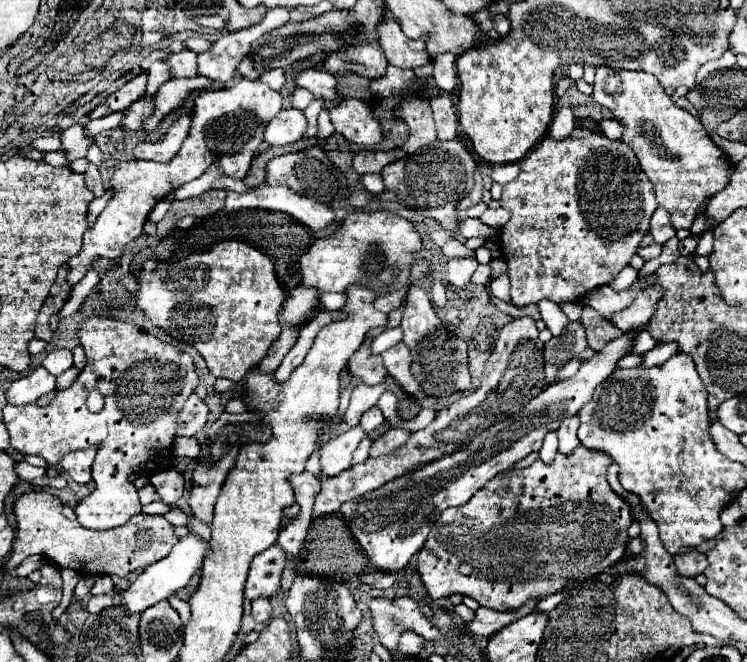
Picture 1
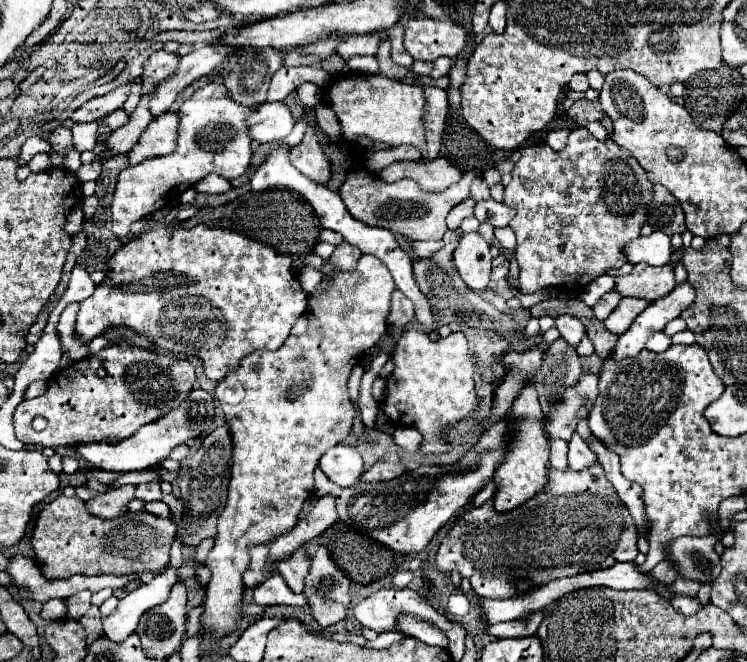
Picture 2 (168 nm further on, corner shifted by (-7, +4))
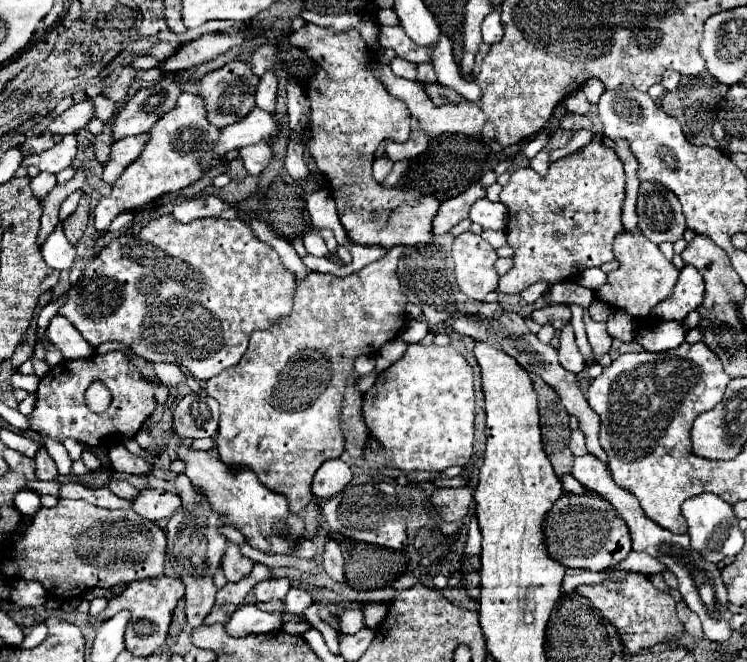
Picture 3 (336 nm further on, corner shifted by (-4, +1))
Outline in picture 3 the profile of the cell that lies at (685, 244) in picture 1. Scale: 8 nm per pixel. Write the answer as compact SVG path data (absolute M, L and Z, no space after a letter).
M599 298L593 300L593 304L589 306L589 314L595 322L605 322L607 316L611 314L611 306L609 304L603 304Z

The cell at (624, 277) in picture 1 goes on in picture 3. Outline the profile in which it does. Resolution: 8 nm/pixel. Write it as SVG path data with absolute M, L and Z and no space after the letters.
M585 310L583 312L583 322L585 322L585 328L587 328L587 338L589 338L589 344L595 352L595 358L599 360L601 354L607 354L609 348L611 348L611 336L605 332L605 326L597 324L591 320L589 312Z

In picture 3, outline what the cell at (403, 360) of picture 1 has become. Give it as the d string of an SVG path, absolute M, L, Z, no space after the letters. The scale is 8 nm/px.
M409 344L405 354L381 372L375 384L363 394L363 420L369 434L377 438L385 452L375 456L363 448L365 460L371 470L393 466L399 470L429 470L439 472L449 466L463 466L473 454L473 418L475 418L475 392L473 392L473 368L467 360L449 346L423 346Z

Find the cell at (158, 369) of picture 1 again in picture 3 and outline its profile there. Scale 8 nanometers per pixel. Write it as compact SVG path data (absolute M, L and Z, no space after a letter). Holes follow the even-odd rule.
M107 352L103 356L93 354L89 360L65 360L41 378L35 410L29 414L29 424L37 434L45 434L57 442L73 438L91 448L113 448L115 440L125 442L135 438L143 422L159 406L155 398L157 386L159 384L145 380L123 352ZM95 378L103 380L113 396L109 410L103 414L93 414L85 406L85 390Z

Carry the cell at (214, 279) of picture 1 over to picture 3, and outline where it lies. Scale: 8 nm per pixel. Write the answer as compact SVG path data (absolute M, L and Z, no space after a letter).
M159 216L159 218L153 218L149 220L141 232L129 236L121 236L117 240L113 240L107 248L103 248L99 252L97 258L93 258L89 262L89 266L83 270L83 276L79 280L79 286L73 284L71 290L69 290L69 300L65 302L65 306L61 308L59 314L65 314L65 318L93 344L93 346L99 346L101 342L107 342L107 340L115 340L115 342L125 342L133 348L135 354L147 358L147 360L153 360L153 362L171 362L171 364L177 364L177 366L185 366L191 370L191 374L197 378L197 380L209 380L211 376L217 376L219 372L239 364L241 356L245 354L247 350L247 342L249 342L249 336L251 332L255 330L261 330L261 328L271 328L275 326L283 316L289 316L291 314L291 308L293 308L293 296L295 296L295 280L291 276L291 272L285 270L285 266L281 264L279 260L279 254L265 242L261 242L253 232L251 228L235 218L235 220L221 220L221 218L201 218L201 220L193 220L193 222L187 222L187 224L181 224L177 222L173 216Z

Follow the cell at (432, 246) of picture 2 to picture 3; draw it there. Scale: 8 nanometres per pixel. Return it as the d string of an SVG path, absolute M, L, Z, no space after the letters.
M393 246L385 258L367 264L355 274L337 278L331 274L309 274L309 278L297 286L295 304L291 316L281 320L269 330L251 334L249 348L241 362L205 382L205 390L221 406L219 432L215 438L219 458L231 468L249 468L257 474L259 482L283 494L289 500L289 512L301 512L313 500L313 474L329 460L339 458L345 448L345 436L341 428L343 394L357 356L373 356L379 348L391 342L405 324L405 304L397 282L397 262L405 246Z

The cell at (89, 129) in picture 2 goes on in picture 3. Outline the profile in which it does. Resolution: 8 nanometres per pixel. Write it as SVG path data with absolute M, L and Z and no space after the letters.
M65 134L63 140L59 144L55 144L53 148L49 148L41 154L27 156L23 160L23 166L37 166L41 172L57 174L73 164L77 150L79 150L79 142L77 142L75 134Z

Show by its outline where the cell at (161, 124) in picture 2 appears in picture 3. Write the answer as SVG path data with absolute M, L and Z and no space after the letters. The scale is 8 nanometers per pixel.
M137 134L137 136L127 136L127 138L121 138L113 144L111 148L111 158L109 162L105 164L105 170L103 170L103 180L113 184L121 174L123 170L133 162L137 160L137 156L141 156L141 152L145 150L145 144L149 140L149 134Z

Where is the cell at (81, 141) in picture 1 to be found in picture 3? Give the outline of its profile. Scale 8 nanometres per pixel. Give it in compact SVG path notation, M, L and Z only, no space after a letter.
M33 136L33 138L29 138L29 140L25 140L23 144L21 144L21 150L23 150L23 154L27 156L27 154L39 154L39 152L43 152L43 150L49 150L49 148L53 148L53 138L51 136Z

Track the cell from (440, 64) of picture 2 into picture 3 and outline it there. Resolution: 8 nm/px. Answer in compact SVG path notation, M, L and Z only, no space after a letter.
M425 62L425 64L417 66L417 80L421 80L421 82L435 82L437 80L431 62Z

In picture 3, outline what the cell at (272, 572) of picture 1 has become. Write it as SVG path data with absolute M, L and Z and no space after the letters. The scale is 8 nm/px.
M229 544L229 546L227 546L221 564L223 564L225 578L227 578L229 582L237 582L237 580L245 578L245 576L253 570L253 566L255 566L255 562L253 562L251 558L245 558L245 556L241 554L241 550L239 550L237 544Z

